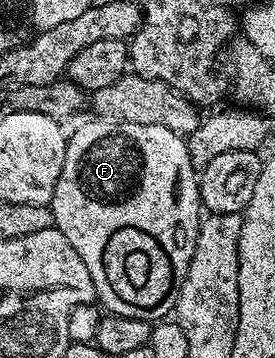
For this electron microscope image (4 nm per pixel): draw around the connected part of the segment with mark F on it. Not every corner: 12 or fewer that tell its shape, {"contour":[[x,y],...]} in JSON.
{"contour":[[102,117],[50,203],[107,313],[176,309],[200,235],[185,135]]}

